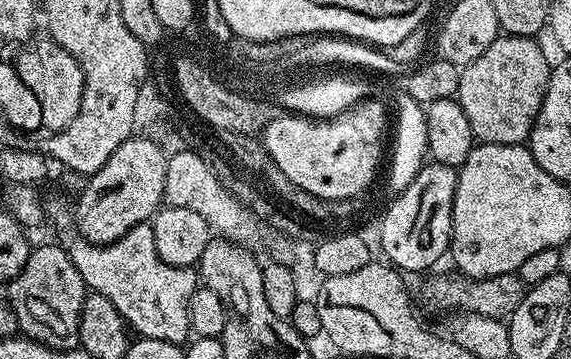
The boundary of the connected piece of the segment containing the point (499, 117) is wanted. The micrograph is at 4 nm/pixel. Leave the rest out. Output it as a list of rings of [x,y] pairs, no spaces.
[[[500,34],[477,61],[460,70],[457,98],[479,143],[523,145],[530,140],[552,69],[546,53],[535,42],[526,35]]]

